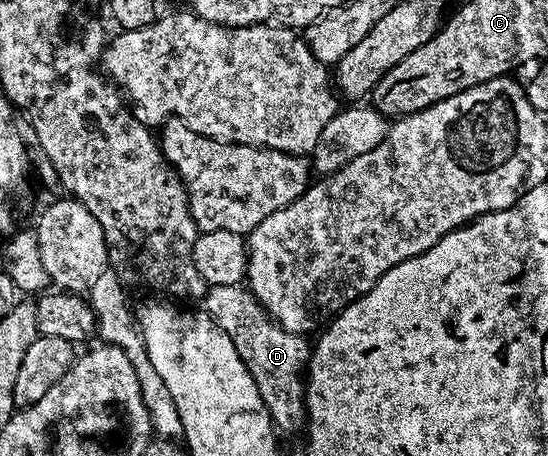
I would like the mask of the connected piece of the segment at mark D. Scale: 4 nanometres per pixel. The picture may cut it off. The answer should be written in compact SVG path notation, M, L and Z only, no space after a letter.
M242 284L210 286L201 304L217 327L233 339L233 347L237 347L241 363L245 363L249 375L253 375L253 383L257 383L257 391L261 391L261 399L276 430L295 433L299 429L300 432L305 421L305 370L312 351L308 338L302 333L285 331Z

